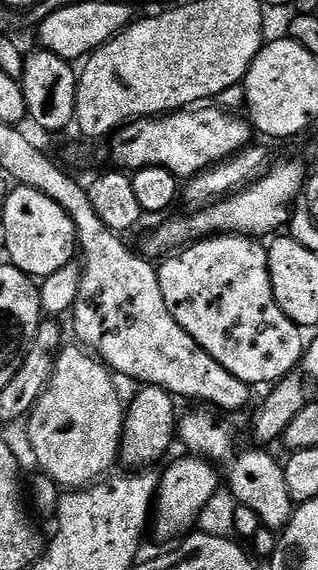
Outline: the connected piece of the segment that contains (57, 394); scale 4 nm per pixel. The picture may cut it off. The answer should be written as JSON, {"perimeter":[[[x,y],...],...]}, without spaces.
{"perimeter":[[[78,346],[69,347],[58,356],[50,385],[43,390],[42,397],[31,408],[26,420],[27,439],[31,442],[31,451],[39,462],[38,470],[42,474],[47,475],[60,489],[84,489],[100,482],[106,476],[103,474],[111,466],[116,466],[120,458],[125,403],[119,400],[119,391],[115,388],[116,380],[112,372]]]}

